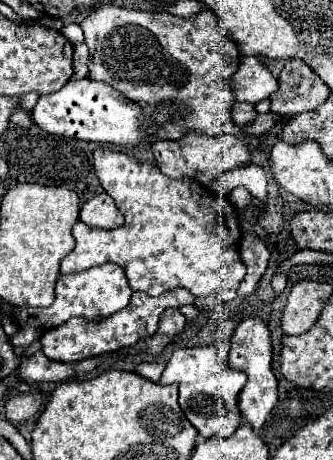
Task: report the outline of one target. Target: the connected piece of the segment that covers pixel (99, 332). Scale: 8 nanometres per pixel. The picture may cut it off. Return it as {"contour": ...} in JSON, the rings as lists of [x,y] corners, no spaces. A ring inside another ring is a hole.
{"contour":[[[172,289],[168,293],[162,293],[158,297],[150,297],[146,293],[134,291],[130,303],[126,309],[118,311],[116,315],[110,315],[110,319],[102,319],[100,323],[86,323],[84,319],[70,319],[68,323],[60,325],[58,329],[48,329],[44,337],[40,339],[42,343],[42,353],[48,359],[60,361],[60,363],[80,363],[88,357],[102,355],[102,353],[114,353],[122,347],[132,347],[140,339],[148,339],[158,331],[158,321],[164,309],[168,307],[184,307],[184,305],[194,305],[196,297],[190,295],[186,289]],[[94,325],[100,325],[94,329]]]}

